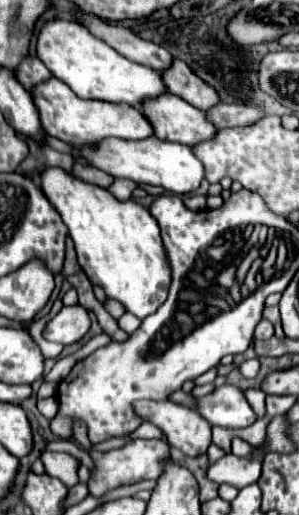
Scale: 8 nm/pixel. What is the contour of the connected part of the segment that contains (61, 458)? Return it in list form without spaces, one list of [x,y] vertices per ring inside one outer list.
[[[44,451],[42,453],[42,463],[48,475],[58,477],[66,487],[74,487],[78,483],[78,467],[80,461],[68,453],[54,453],[54,451]]]

